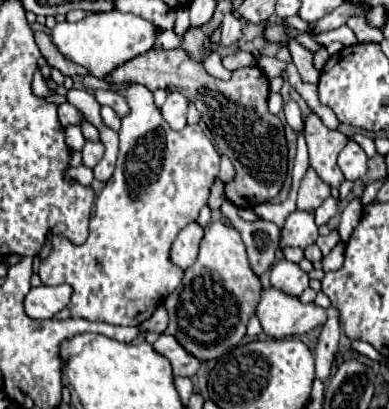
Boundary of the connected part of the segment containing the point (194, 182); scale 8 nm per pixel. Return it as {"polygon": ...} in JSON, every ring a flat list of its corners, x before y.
{"polygon":[[135,83,135,85,129,85,129,87,121,87,119,95,125,97,125,101,129,105,129,115,123,119,123,133,119,131,117,169,115,169,113,177,105,183,105,189,101,191,101,195,95,199,95,215,89,221,89,237,87,237,87,241,83,245,67,245,67,237,51,237,51,253,45,259,41,259,39,277,41,277,43,285,61,285,61,283,67,283,67,285,73,287,73,297,71,297,71,303,69,303,69,311,71,311,71,317,75,317,75,319,81,317,81,319,87,319,87,321,103,321,103,323,113,323,113,325,141,325,161,305,163,297,167,297,173,289,177,289,177,285,183,279,183,271,169,261,169,249,171,249,171,243,177,237,177,233,185,225,189,225,191,221,195,221,197,215,199,215,199,211,201,211,201,207,207,205,211,185,213,185,213,181,219,175,219,153,215,151,213,145,209,145,209,139,199,129,185,129,181,133,183,143,187,141,187,145,167,145,167,129,161,129,161,113,155,107,153,93,149,89,145,89,143,85]]}

